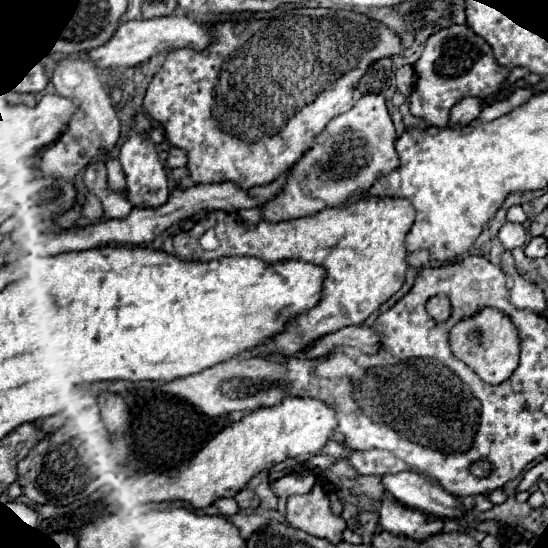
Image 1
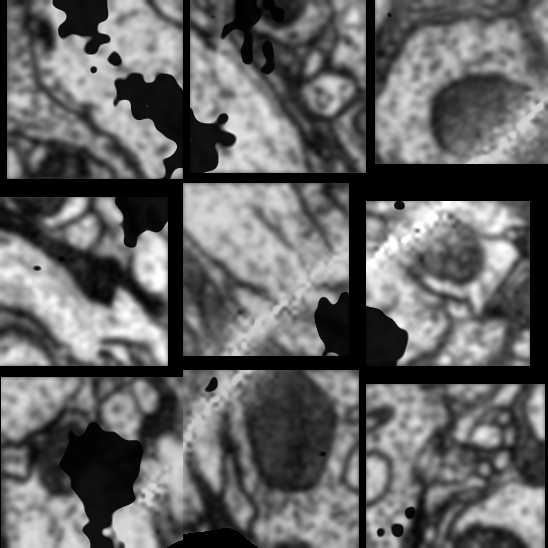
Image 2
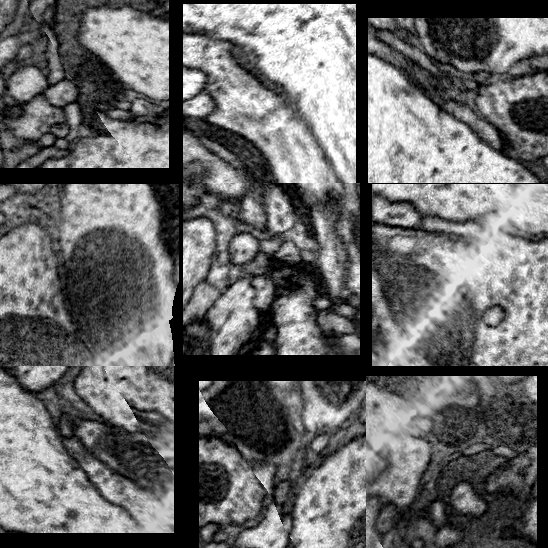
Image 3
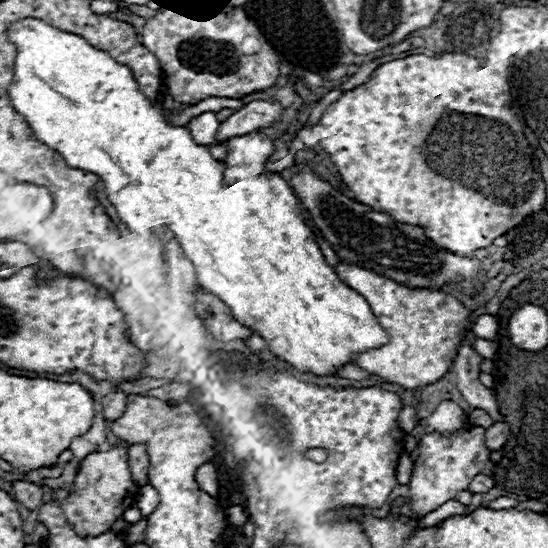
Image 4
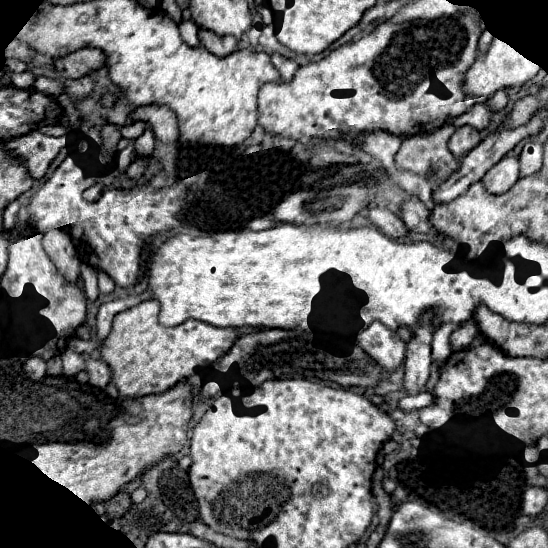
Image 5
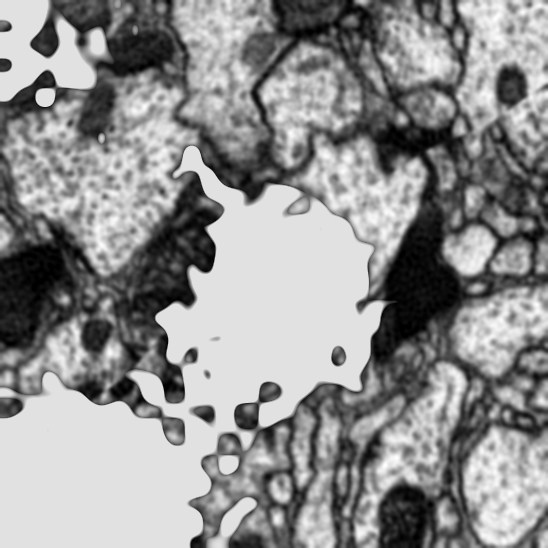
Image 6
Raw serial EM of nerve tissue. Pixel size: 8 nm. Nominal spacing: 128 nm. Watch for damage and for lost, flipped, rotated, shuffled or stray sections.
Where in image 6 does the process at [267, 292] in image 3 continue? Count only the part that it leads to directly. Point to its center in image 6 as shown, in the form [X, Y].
[538, 360]

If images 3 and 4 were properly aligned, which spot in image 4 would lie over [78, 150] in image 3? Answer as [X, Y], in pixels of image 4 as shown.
[486, 506]

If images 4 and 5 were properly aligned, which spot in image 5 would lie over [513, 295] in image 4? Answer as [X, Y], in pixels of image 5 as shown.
[132, 437]

